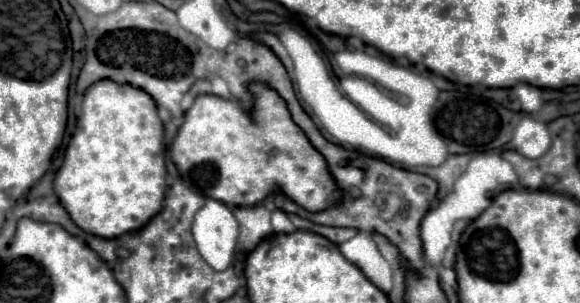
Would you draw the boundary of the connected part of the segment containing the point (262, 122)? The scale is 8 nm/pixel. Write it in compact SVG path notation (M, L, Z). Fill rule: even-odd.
M254 81L248 85L248 91L254 97L254 107L250 111L242 111L230 99L222 99L216 95L198 95L194 105L184 113L184 123L172 141L170 155L188 187L206 197L236 207L262 203L272 191L282 191L288 199L312 213L342 203L344 195L338 189L334 177L328 173L324 157L314 147L310 147L304 131L294 125L286 101L276 93L276 89Z

